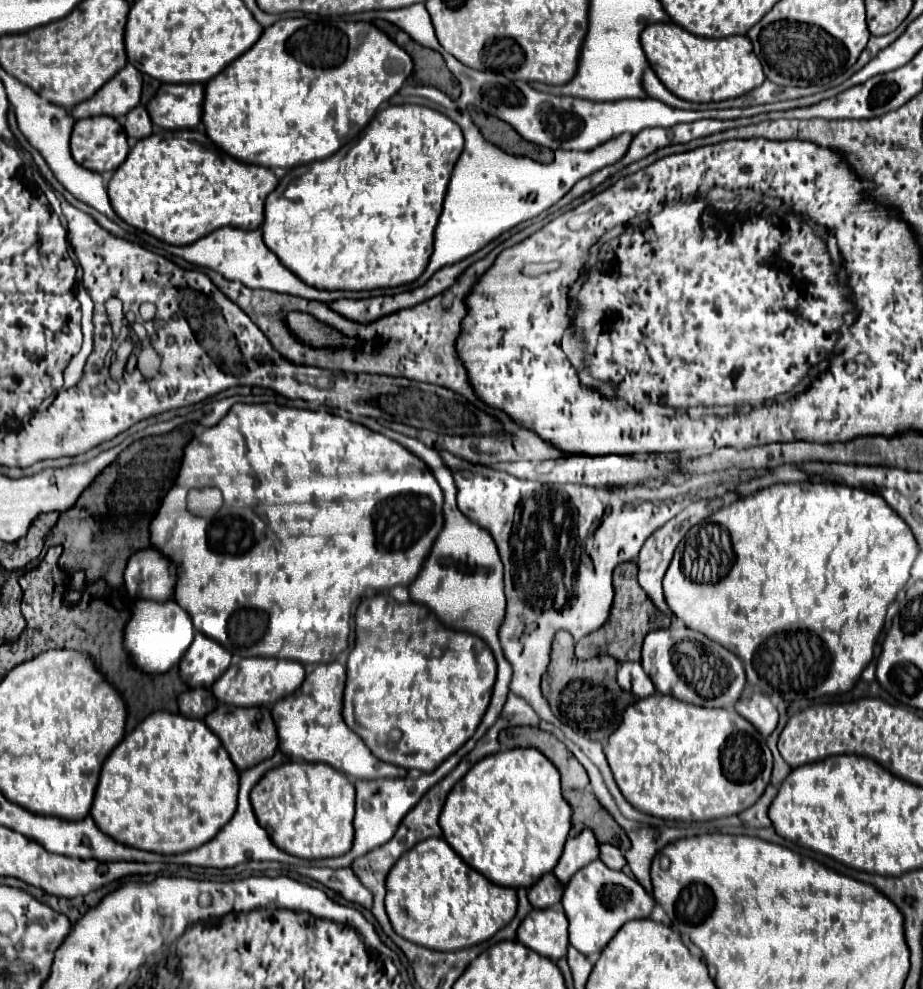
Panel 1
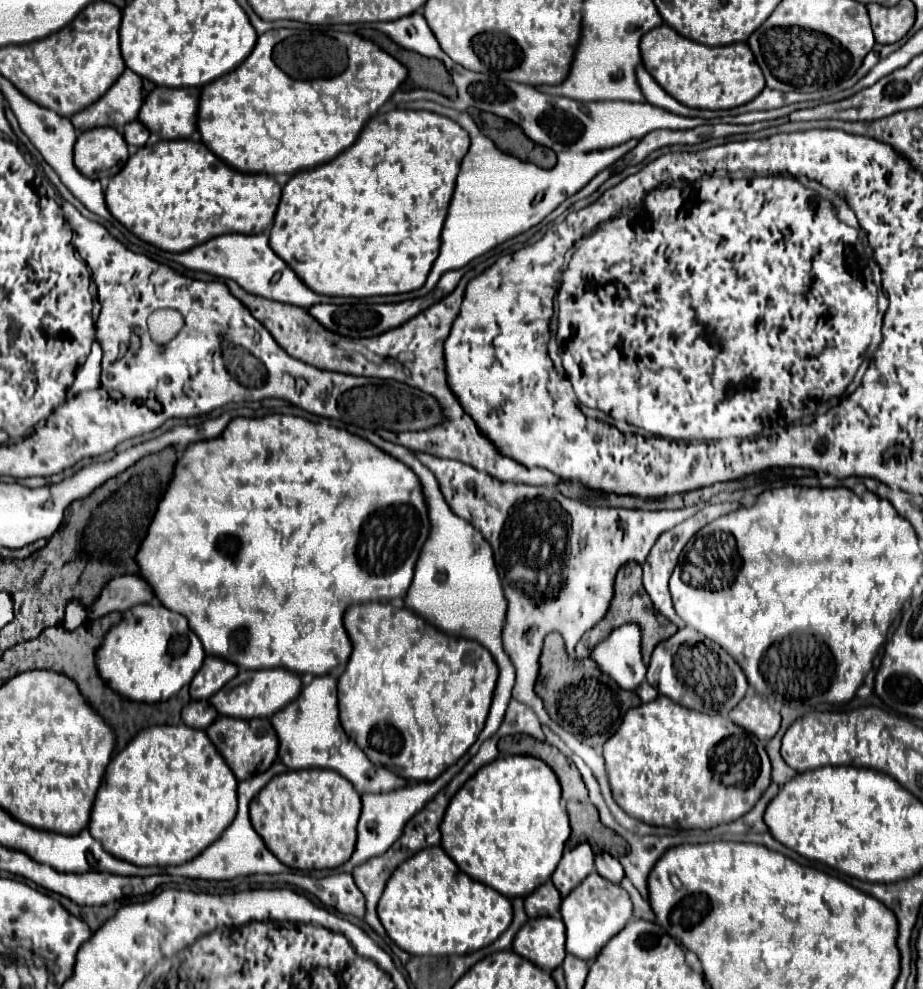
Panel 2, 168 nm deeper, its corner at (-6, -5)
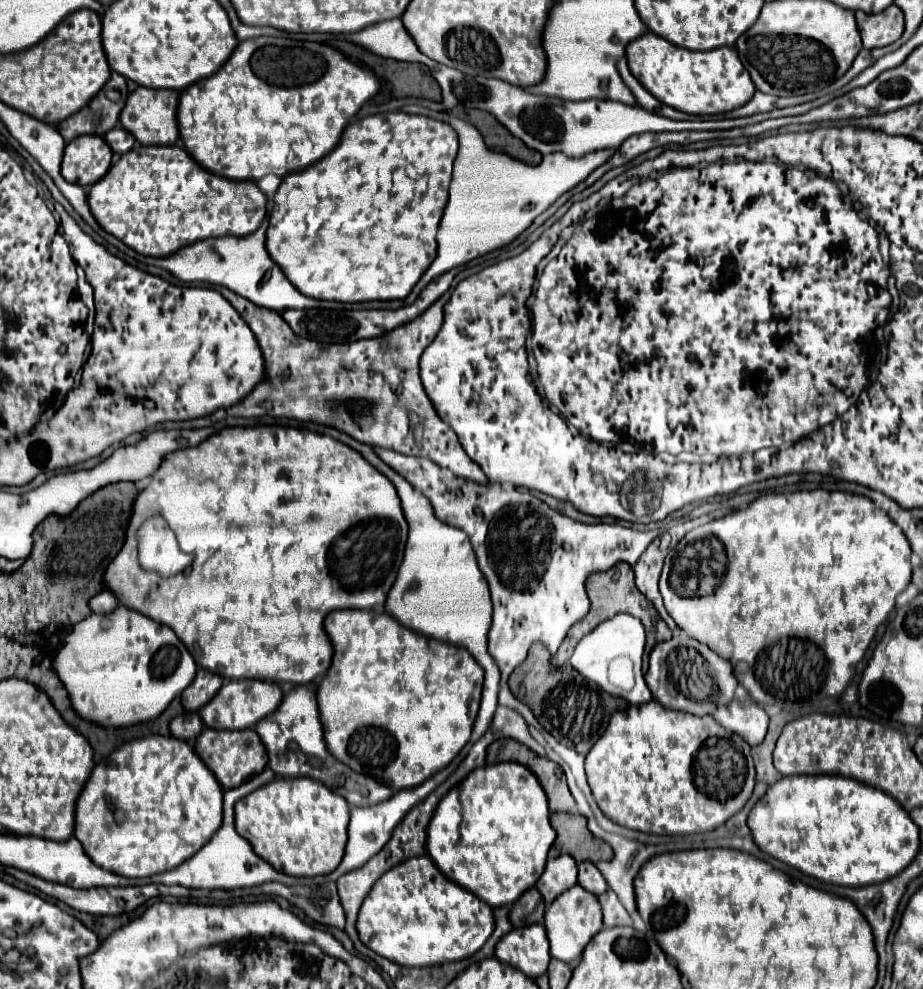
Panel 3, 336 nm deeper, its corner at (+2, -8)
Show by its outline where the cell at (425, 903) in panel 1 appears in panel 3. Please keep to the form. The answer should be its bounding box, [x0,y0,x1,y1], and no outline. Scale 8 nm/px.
[358,855,494,967]

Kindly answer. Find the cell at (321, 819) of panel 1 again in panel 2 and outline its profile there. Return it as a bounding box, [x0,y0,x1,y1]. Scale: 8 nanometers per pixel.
[250,770,360,870]

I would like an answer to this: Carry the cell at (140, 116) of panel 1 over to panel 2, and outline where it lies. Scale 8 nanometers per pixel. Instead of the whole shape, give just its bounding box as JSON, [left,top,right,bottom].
[124,120,150,148]

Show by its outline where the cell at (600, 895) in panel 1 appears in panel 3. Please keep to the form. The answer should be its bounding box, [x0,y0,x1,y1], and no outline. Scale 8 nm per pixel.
[546,885,602,963]

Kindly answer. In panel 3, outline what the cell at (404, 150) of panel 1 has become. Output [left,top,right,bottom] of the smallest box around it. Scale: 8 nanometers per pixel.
[266,113,456,303]

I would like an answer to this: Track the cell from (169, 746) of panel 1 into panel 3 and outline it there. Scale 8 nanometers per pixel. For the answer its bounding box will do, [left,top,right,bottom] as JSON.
[74,735,222,877]

